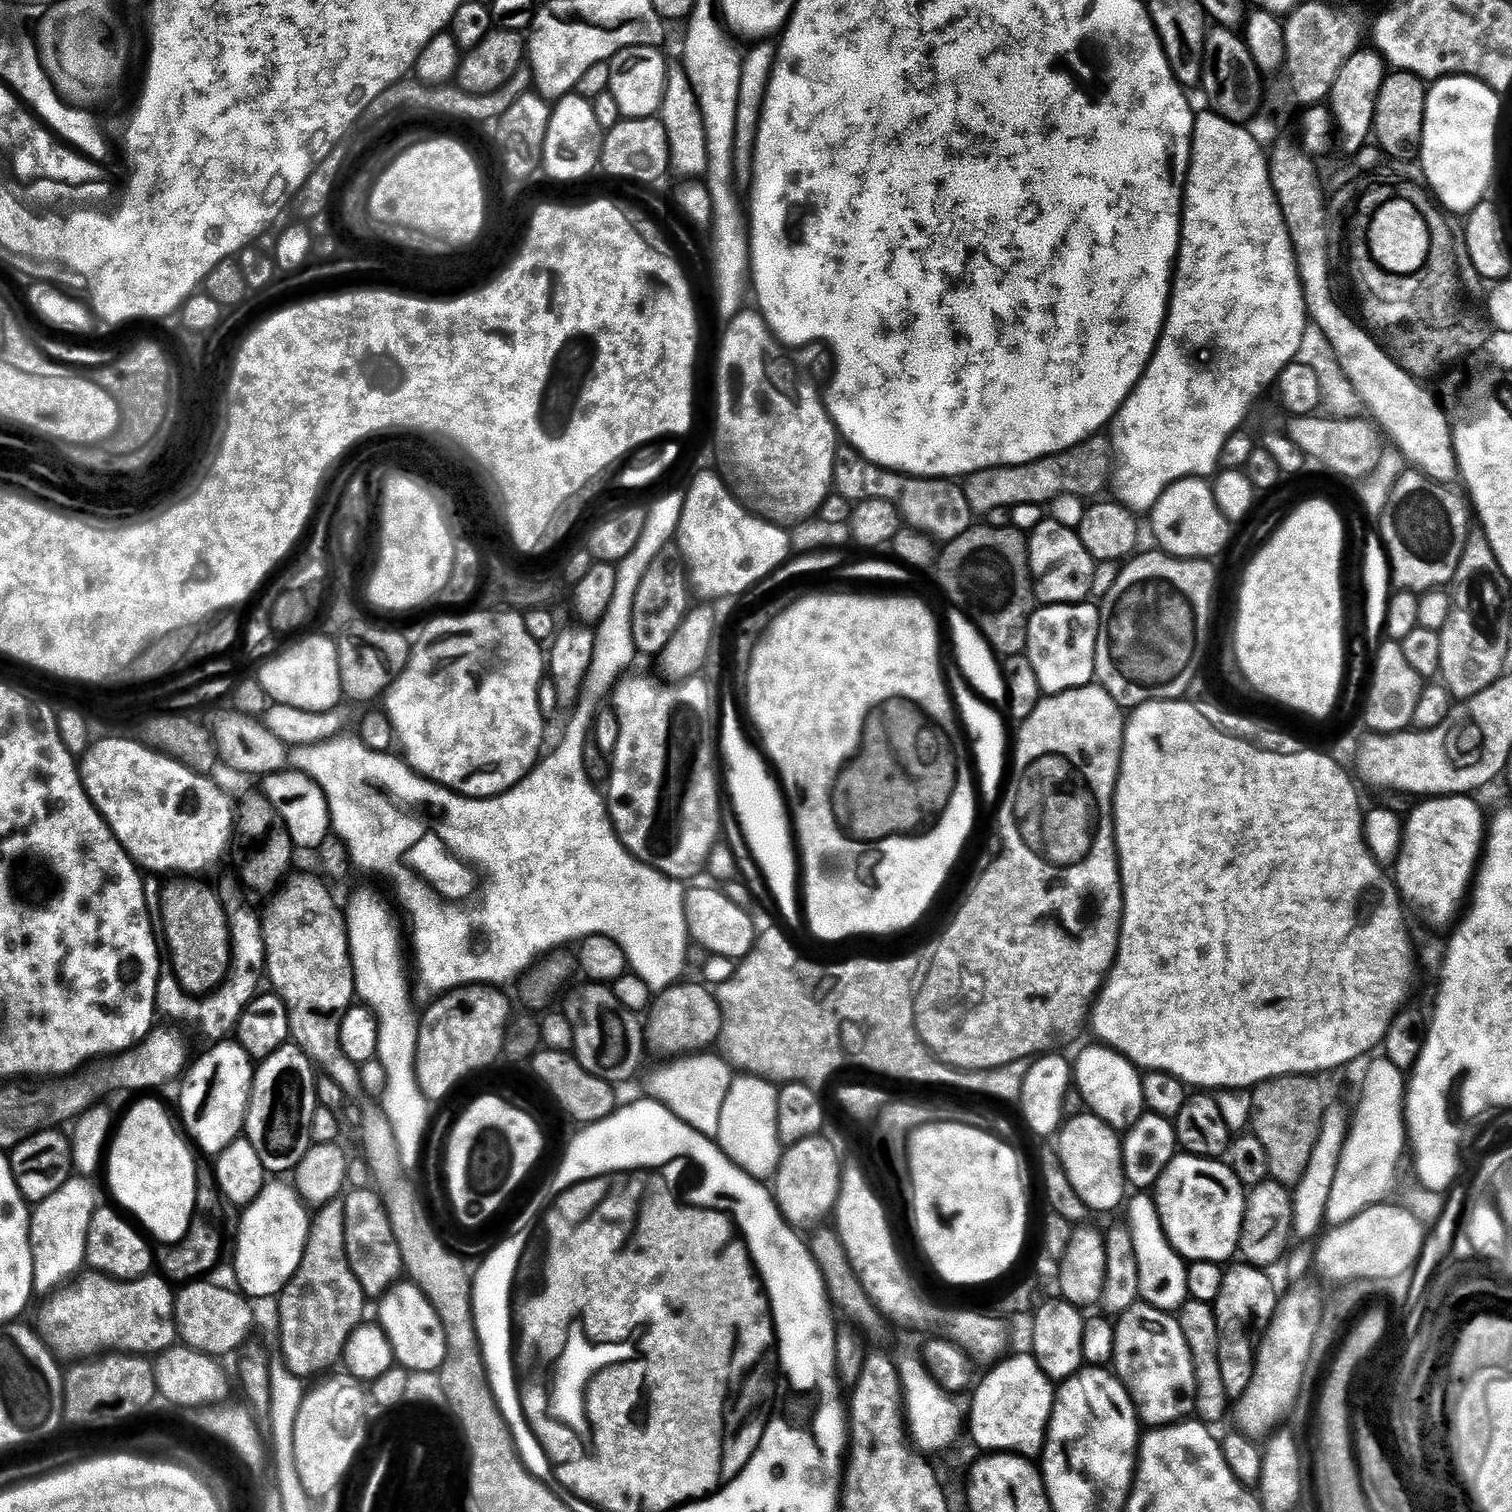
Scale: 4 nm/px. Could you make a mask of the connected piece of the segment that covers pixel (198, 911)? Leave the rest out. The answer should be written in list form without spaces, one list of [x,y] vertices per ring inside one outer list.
[[[174,878],[163,885],[161,914],[168,960],[183,991],[205,997],[217,990],[231,973],[232,942],[228,915],[219,893],[194,878]]]

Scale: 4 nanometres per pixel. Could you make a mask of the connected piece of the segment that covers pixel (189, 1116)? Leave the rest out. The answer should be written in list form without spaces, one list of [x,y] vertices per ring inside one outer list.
[[[216,1042],[211,1045],[209,1052],[204,1052],[200,1057],[191,1061],[190,1067],[183,1073],[184,1085],[180,1088],[180,1116],[184,1119],[183,1127],[188,1127],[187,1135],[194,1141],[195,1147],[209,1152],[212,1158],[220,1155],[226,1146],[241,1139],[244,1131],[244,1119],[248,1113],[248,1099],[252,1097],[252,1077],[254,1075],[254,1061],[242,1045],[235,1042]]]

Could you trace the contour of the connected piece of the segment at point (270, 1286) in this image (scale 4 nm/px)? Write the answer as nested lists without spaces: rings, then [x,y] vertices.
[[[265,1183],[260,1197],[243,1209],[244,1217],[240,1220],[240,1233],[236,1236],[235,1283],[239,1291],[256,1302],[267,1296],[279,1297],[290,1278],[294,1278],[312,1229],[309,1205],[297,1189],[288,1184]]]

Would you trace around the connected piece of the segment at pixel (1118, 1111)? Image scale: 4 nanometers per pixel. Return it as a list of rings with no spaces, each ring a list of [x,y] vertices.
[[[1095,1046],[1096,1048],[1084,1048],[1080,1057],[1074,1060],[1074,1088],[1080,1091],[1084,1104],[1091,1115],[1096,1116],[1102,1122],[1106,1122],[1117,1132],[1123,1134],[1138,1122],[1138,1118],[1144,1115],[1144,1095],[1142,1094],[1142,1082],[1144,1077],[1141,1069],[1113,1048],[1107,1046]]]

